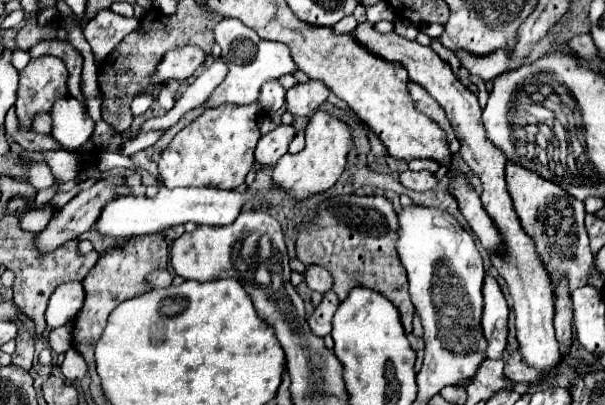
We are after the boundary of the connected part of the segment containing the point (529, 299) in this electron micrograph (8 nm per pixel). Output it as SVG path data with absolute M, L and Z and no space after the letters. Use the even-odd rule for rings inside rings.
M369 22L359 24L353 34L363 46L367 46L377 56L381 56L389 62L403 64L409 72L409 80L421 84L447 112L447 118L455 130L455 136L461 142L459 154L469 164L469 168L479 176L479 180L483 184L483 194L481 194L483 208L485 208L485 212L489 212L489 218L493 220L493 224L497 226L499 236L501 236L501 250L491 254L491 262L493 262L495 270L505 278L511 298L513 298L517 340L521 344L523 362L527 362L527 366L531 366L543 374L557 372L561 366L561 352L559 352L559 344L555 340L555 330L553 330L553 316L555 316L555 306L553 306L553 298L551 298L553 288L551 288L547 270L543 268L543 264L535 252L531 238L523 232L519 218L513 210L513 200L505 186L507 158L485 138L485 128L483 128L483 120L481 120L483 108L479 106L477 96L457 80L451 66L445 60L441 60L431 46L421 46L417 40L407 40L395 32L379 34L373 30L373 26Z

